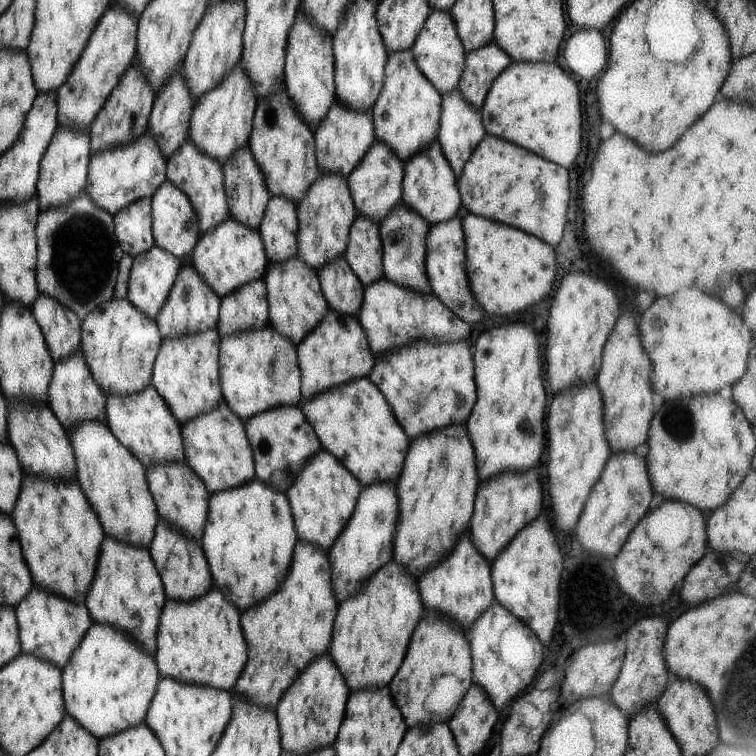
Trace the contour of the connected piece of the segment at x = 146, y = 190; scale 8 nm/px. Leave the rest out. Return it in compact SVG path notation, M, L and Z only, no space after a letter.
M146 128L146 132L132 144L102 150L91 156L85 189L98 208L116 216L116 212L126 208L128 204L152 197L160 185L166 181L166 172L167 160L154 134L150 134Z

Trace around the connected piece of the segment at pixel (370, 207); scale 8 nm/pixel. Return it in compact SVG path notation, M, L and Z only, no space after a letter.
M375 140L368 154L360 160L347 178L356 216L366 216L380 224L390 214L390 210L402 200L404 168L405 162L400 160L400 156L396 156L390 146L386 146L382 140Z

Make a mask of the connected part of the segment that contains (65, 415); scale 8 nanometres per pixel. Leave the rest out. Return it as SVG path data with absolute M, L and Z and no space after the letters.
M82 351L74 352L70 358L58 362L58 364L53 364L53 366L52 380L50 380L50 386L48 386L48 400L50 400L50 406L56 414L56 418L66 428L66 434L76 422L84 422L84 420L102 420L107 424L107 394L94 382L92 374L86 366Z

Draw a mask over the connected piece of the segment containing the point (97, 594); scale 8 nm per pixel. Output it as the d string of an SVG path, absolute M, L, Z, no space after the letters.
M112 536L102 540L98 566L84 603L92 620L121 629L135 639L143 651L152 654L156 650L156 630L166 598L163 581L148 548L130 546Z

